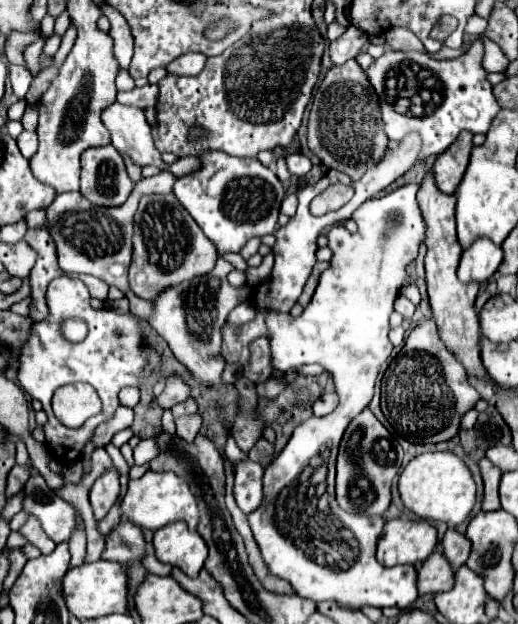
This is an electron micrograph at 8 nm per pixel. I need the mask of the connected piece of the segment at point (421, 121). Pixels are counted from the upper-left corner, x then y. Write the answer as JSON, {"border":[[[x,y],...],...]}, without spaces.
{"border":[[[473,42],[469,52],[453,60],[435,60],[427,52],[395,52],[387,48],[365,72],[379,96],[389,140],[401,140],[405,134],[417,132],[423,142],[419,156],[427,158],[429,154],[445,152],[461,130],[485,134],[501,106],[493,96],[493,86],[487,80],[481,60],[481,42]]]}

